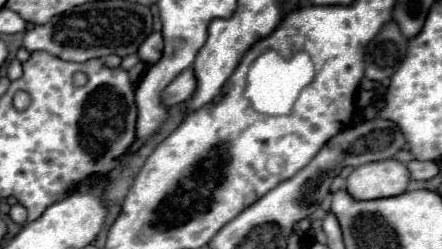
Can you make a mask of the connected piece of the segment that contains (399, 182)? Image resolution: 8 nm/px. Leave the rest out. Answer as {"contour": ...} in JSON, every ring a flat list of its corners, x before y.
{"contour":[[395,159,367,163,347,177,347,191,355,199,379,199,401,195,411,175,405,163]]}

